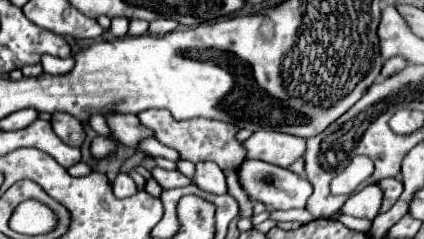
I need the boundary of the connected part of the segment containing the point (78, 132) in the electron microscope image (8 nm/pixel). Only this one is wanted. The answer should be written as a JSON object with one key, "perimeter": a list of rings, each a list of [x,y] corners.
{"perimeter":[[[53,112],[51,114],[51,126],[53,132],[69,146],[81,146],[85,140],[85,130],[83,124],[77,122],[77,118],[73,118],[71,114],[65,112]]]}

